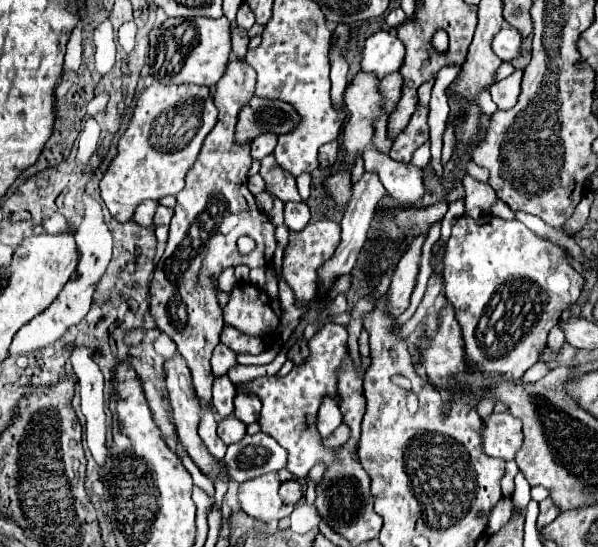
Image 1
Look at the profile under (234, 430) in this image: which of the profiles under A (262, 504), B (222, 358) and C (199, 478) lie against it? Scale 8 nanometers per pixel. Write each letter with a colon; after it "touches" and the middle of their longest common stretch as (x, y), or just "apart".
A: apart
B: apart
C: apart

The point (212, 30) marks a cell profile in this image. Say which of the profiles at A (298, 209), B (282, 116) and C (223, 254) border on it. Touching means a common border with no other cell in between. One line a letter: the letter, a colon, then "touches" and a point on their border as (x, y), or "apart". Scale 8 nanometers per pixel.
A: apart
B: apart
C: touches (225, 68)

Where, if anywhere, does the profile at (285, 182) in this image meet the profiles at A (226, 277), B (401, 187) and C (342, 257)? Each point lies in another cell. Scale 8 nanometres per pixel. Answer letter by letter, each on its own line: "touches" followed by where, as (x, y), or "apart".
A: apart
B: apart
C: apart

